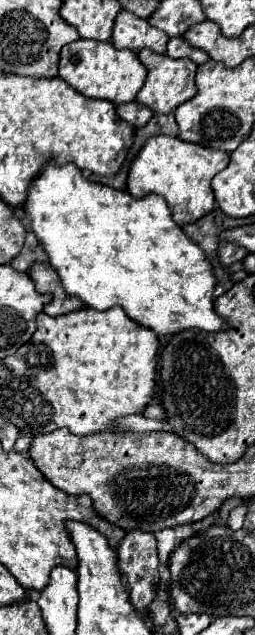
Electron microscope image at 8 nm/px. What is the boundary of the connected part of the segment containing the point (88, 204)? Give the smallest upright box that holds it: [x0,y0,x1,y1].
[22,163,228,335]

